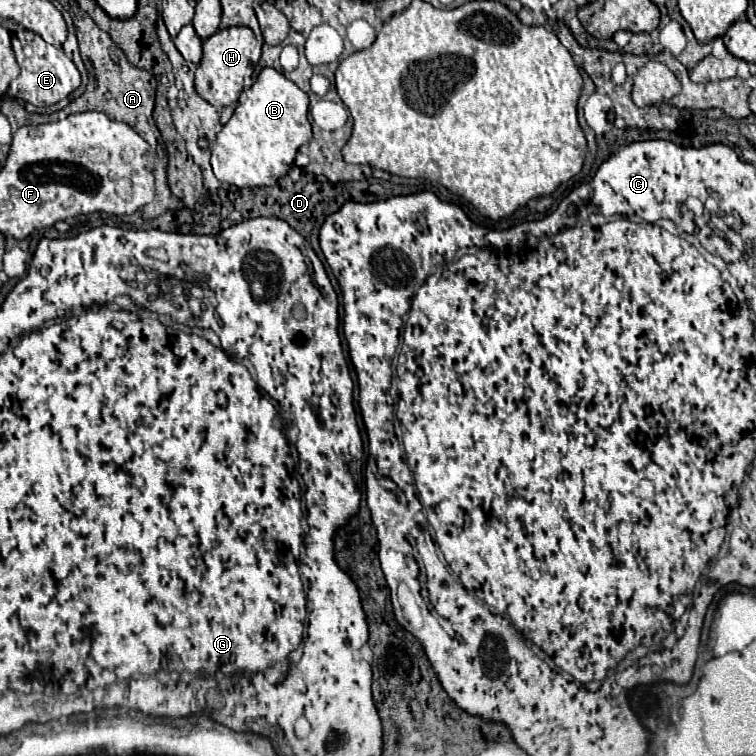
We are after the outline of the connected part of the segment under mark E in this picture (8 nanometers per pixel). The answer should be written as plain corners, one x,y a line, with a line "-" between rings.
25,29
13,33
11,43
13,43
17,63
21,67
21,75
19,75
19,99
21,101
31,103
35,107
47,107
47,105
59,103
61,99
65,99
69,93
73,93
79,87
81,75
75,63
63,53
61,47
53,47
45,43
41,35
33,31
25,31

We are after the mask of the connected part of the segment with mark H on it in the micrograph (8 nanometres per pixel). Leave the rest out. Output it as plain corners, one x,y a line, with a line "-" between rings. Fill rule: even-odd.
229,27
217,31
203,41
203,59
195,71
195,91
215,107
235,105
243,89
245,75
253,73
253,65
261,57
261,45
257,43
249,27

